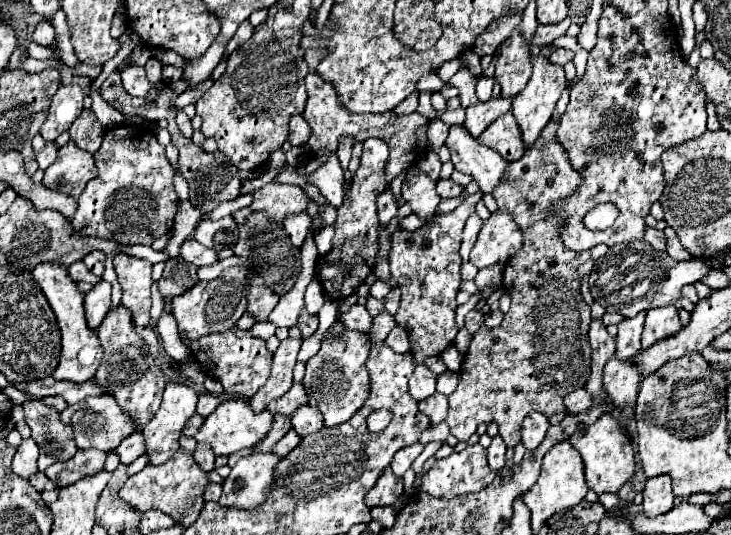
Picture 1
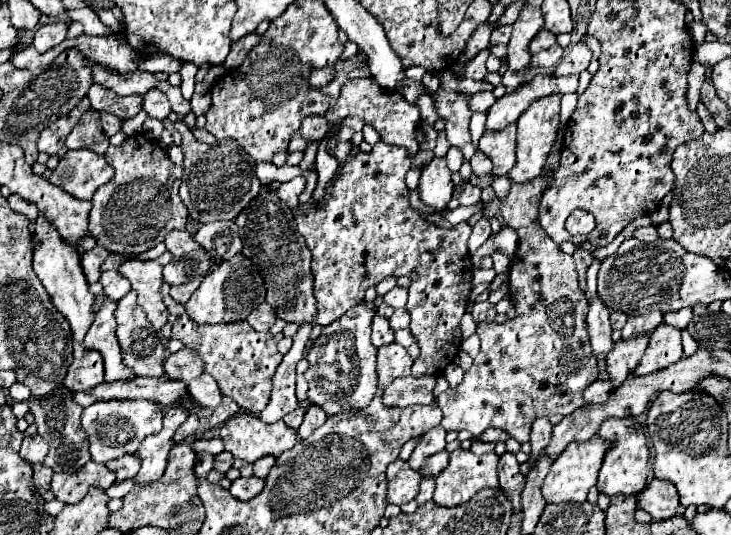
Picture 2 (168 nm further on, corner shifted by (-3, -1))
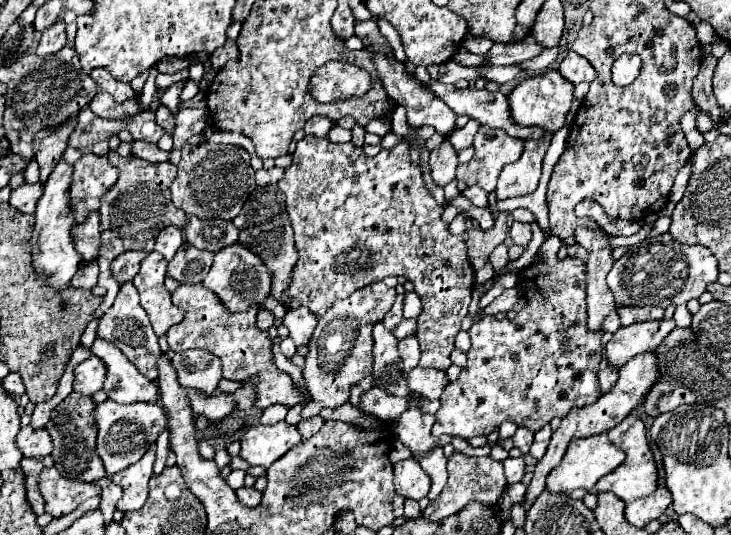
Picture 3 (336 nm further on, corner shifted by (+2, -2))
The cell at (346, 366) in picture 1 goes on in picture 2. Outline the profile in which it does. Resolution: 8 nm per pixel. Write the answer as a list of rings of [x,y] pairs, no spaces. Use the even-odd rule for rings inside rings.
[[[357,304],[345,316],[325,326],[317,344],[309,352],[309,370],[305,380],[309,382],[307,398],[319,406],[327,416],[345,414],[351,410],[363,410],[371,404],[377,392],[375,354],[377,348],[371,344],[371,318],[375,314],[373,304]]]

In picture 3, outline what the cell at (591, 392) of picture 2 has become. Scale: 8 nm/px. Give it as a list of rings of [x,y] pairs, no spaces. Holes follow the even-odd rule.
[[[608,365],[606,369],[600,369],[600,373],[598,373],[598,379],[600,379],[600,389],[602,389],[602,393],[606,393],[608,389],[612,389],[612,385],[616,383],[616,379],[618,379],[618,367],[612,367],[612,365]]]

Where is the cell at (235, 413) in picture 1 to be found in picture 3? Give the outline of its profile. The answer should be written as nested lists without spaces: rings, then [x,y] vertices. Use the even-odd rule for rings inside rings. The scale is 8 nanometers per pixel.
[[[286,421],[276,425],[252,425],[242,429],[242,451],[240,455],[250,465],[270,467],[278,461],[288,449],[302,441],[296,427],[288,425]]]

